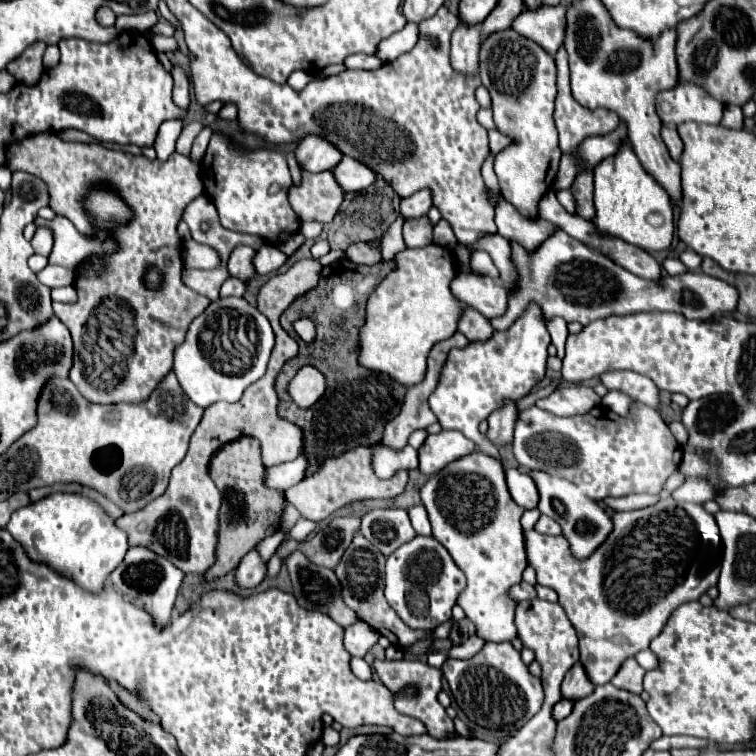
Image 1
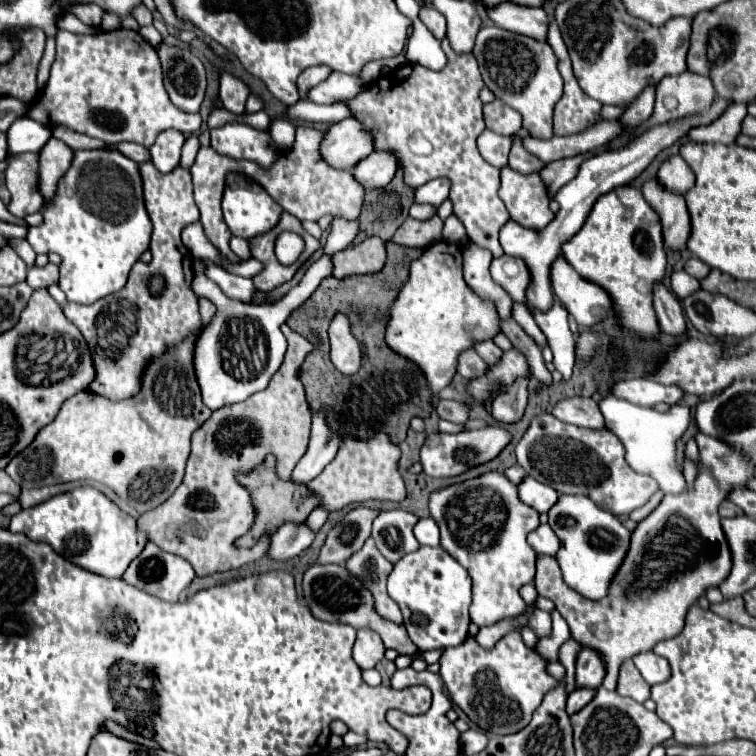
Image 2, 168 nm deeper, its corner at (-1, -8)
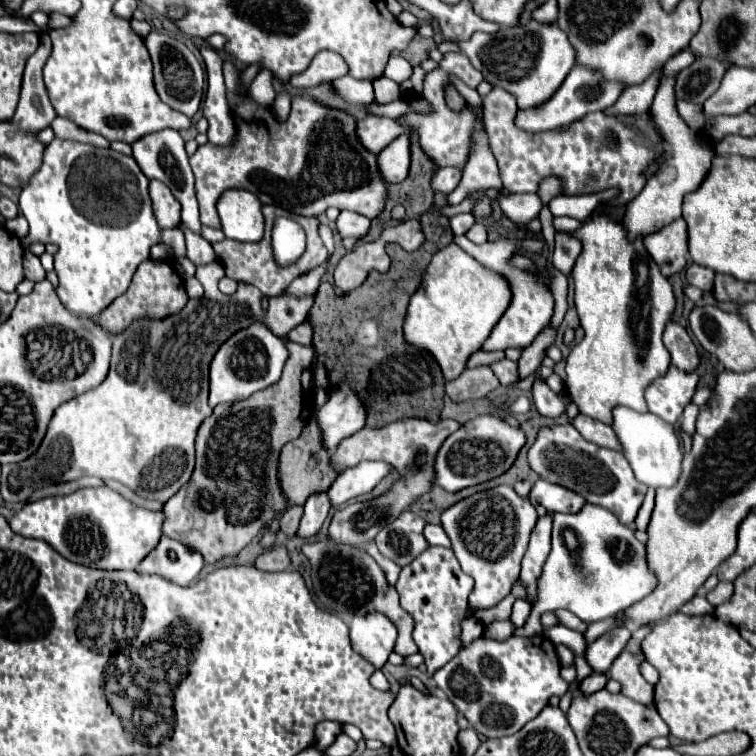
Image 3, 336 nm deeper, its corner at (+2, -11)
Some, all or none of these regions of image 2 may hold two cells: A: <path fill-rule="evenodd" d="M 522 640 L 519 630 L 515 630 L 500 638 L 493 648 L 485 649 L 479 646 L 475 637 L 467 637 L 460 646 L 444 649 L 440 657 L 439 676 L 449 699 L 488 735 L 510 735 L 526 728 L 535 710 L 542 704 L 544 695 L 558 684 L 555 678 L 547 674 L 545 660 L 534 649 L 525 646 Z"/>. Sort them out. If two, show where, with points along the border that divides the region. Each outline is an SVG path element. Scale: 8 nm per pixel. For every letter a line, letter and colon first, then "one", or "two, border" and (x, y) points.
A: one

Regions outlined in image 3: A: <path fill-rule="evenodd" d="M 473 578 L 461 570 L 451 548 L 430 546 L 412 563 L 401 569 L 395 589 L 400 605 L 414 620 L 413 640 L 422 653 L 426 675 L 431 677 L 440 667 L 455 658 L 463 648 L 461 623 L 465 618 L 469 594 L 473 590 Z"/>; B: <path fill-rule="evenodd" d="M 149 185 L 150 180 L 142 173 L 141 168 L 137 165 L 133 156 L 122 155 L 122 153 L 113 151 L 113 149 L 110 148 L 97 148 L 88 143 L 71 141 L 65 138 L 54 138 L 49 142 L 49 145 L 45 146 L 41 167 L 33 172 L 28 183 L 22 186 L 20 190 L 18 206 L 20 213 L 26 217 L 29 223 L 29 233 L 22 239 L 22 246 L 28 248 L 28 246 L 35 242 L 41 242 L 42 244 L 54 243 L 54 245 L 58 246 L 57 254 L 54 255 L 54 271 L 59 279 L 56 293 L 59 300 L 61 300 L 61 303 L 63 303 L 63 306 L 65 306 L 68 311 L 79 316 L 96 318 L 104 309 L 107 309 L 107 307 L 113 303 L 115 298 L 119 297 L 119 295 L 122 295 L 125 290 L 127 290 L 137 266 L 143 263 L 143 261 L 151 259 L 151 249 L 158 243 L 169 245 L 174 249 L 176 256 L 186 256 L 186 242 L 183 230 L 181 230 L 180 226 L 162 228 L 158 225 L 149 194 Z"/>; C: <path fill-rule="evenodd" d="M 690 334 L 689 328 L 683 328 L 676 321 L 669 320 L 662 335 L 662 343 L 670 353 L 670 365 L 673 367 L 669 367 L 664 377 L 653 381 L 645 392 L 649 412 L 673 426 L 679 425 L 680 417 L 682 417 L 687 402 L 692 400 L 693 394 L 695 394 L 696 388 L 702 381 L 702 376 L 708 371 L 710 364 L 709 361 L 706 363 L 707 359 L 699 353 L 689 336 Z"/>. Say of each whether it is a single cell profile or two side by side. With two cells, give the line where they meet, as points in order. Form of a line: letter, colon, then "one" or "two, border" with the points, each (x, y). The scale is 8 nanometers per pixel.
A: one
B: one
C: two, border (703, 357), (695, 370), (683, 371), (676, 366), (673, 367)

